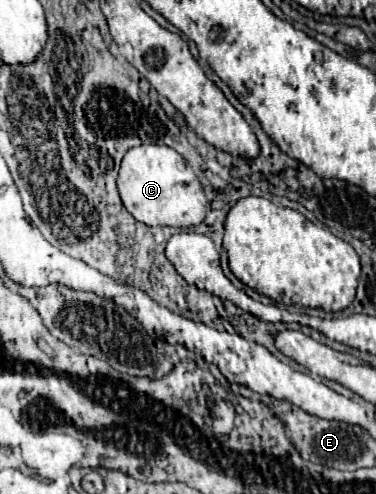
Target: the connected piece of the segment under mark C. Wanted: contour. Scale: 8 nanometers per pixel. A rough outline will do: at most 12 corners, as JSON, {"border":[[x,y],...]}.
{"border":[[164,144],[126,152],[118,190],[146,226],[198,226],[208,200]]}

